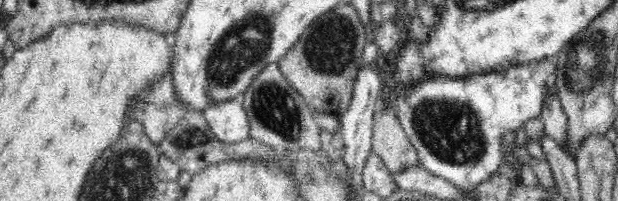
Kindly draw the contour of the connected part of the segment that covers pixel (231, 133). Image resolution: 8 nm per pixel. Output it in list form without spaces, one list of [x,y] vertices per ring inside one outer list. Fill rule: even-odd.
[[[242,96],[207,105],[202,113],[221,142],[239,143],[249,138],[249,117],[243,108]]]

